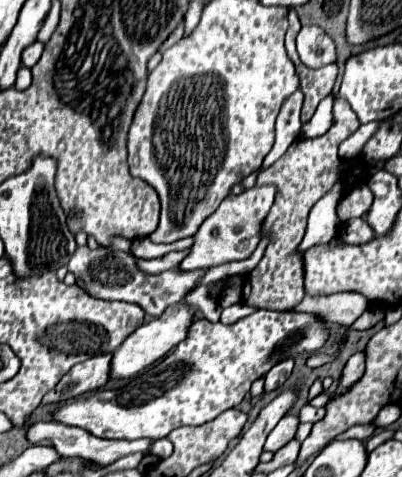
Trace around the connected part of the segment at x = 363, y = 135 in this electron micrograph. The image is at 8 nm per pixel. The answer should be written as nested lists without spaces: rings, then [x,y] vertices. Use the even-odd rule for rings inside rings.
[[[369,122],[369,124],[363,124],[359,126],[353,136],[349,136],[347,140],[342,142],[339,146],[339,157],[342,160],[353,160],[359,156],[361,148],[367,144],[367,140],[379,130],[381,122]]]

